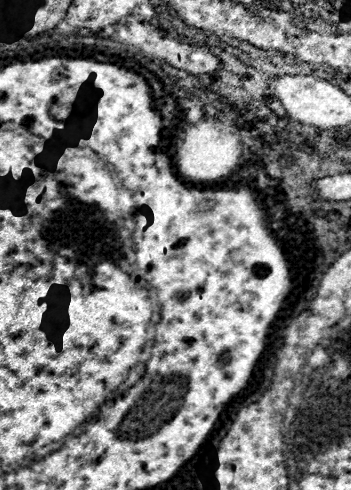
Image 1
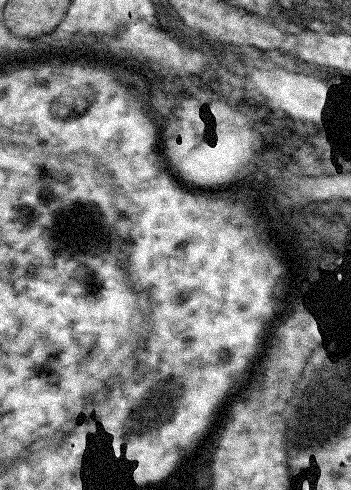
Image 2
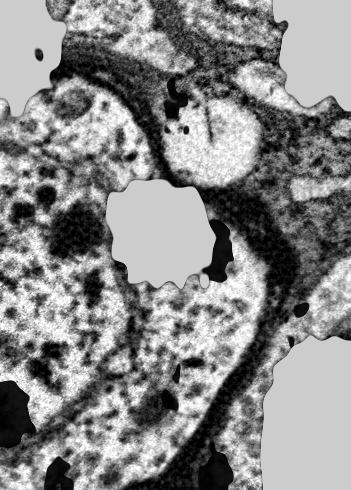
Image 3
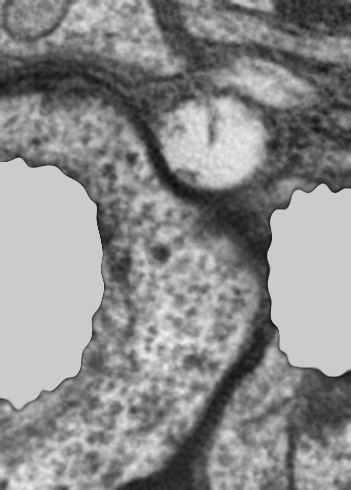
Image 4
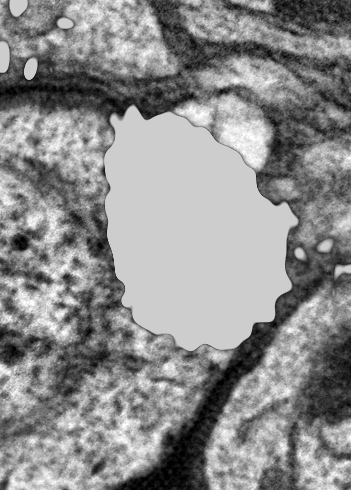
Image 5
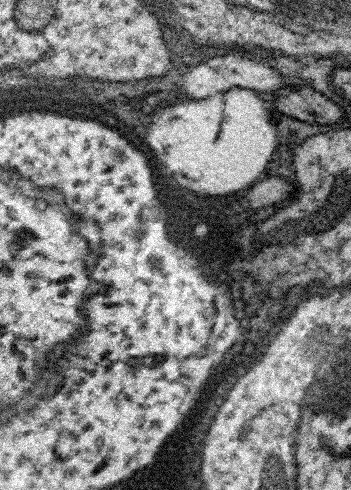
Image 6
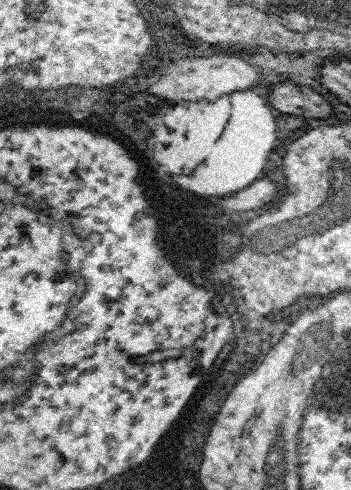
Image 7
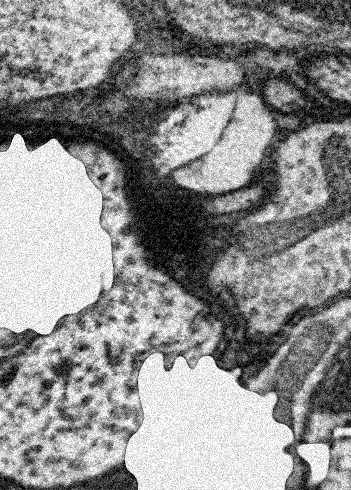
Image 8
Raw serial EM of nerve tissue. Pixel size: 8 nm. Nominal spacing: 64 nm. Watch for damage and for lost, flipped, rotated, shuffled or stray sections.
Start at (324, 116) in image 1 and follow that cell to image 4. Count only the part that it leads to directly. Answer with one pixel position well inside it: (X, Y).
(259, 79)

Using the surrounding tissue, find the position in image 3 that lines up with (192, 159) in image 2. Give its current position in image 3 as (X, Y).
(192, 159)

